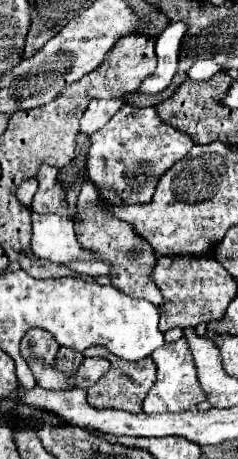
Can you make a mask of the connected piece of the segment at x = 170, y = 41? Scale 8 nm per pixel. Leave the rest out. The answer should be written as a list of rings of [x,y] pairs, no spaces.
[[[186,22],[170,24],[158,38],[156,38],[156,56],[158,66],[156,72],[150,76],[150,80],[144,80],[134,92],[124,94],[124,102],[128,104],[134,94],[158,94],[166,90],[178,70],[178,58],[180,58],[180,44],[188,32]]]

